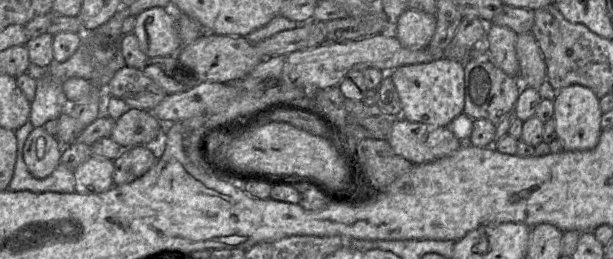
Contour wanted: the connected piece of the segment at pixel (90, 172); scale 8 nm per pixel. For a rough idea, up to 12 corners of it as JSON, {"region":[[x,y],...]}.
{"region":[[90,156],[74,171],[75,192],[114,186],[113,160]]}

